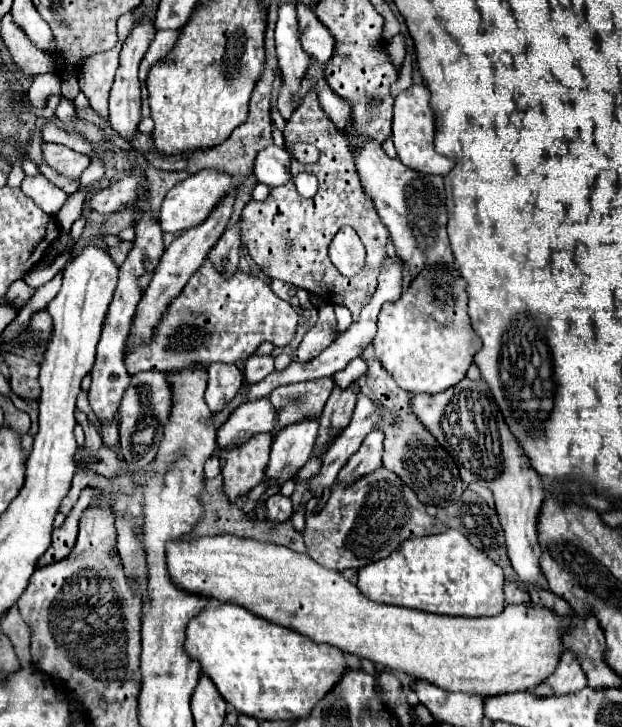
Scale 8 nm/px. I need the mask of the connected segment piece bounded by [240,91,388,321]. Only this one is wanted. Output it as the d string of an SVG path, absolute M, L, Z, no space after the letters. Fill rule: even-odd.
M308 91L302 105L294 111L294 115L290 117L290 121L286 123L286 129L284 129L284 145L286 149L290 151L292 145L296 143L310 143L314 145L318 151L320 151L320 157L316 163L312 165L304 165L304 163L296 163L294 155L290 153L292 157L292 167L290 167L290 173L292 177L296 177L298 173L306 171L306 173L312 173L318 177L318 193L312 197L312 199L306 199L302 197L298 191L296 191L296 185L292 181L288 181L286 185L282 187L276 187L270 191L268 199L266 201L250 201L244 209L242 209L242 215L240 215L240 235L242 235L242 243L246 245L250 257L254 259L254 263L258 267L262 267L262 271L270 277L270 279L280 279L280 281L286 281L286 283L292 283L300 289L306 289L310 293L314 293L316 297L322 297L326 299L324 303L340 303L340 305L346 305L350 311L352 311L352 319L356 321L362 307L372 299L376 287L378 287L378 275L382 271L382 263L386 259L386 243L388 243L388 231L386 227L382 225L382 221L378 219L376 211L374 211L374 205L372 201L364 195L364 189L360 185L360 179L358 179L358 173L356 173L356 167L354 167L354 159L352 159L352 149L350 149L350 143L346 141L344 133L340 133L326 115L322 115L322 109L318 105L318 99L316 99L316 91ZM344 225L350 225L362 239L368 255L366 255L366 265L362 267L362 271L354 277L344 277L330 261L328 257L328 245L330 245L330 239L336 235L336 231ZM290 241L292 243L292 249L286 251L284 249L284 243Z

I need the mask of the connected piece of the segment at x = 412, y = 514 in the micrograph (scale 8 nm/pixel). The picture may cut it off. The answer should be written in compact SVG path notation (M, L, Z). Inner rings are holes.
M376 469L358 481L344 485L334 483L330 497L318 515L306 517L304 543L308 555L328 569L360 569L372 561L388 557L404 539L434 535L444 531L436 517L426 513L414 491L392 471Z

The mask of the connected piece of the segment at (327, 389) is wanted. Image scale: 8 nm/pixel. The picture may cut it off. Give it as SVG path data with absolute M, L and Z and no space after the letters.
M322 377L322 379L278 387L276 391L272 391L268 399L280 415L274 433L286 427L288 423L296 423L304 417L316 417L316 415L320 417L326 399L332 393L332 387L334 387L332 377Z

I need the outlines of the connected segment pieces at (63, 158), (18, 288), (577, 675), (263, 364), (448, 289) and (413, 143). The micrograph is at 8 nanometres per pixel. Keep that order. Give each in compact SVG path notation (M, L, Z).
M44 143L44 161L58 171L60 175L68 177L68 179L78 179L80 173L90 165L88 155L76 153L64 145L56 145L56 143Z
M18 279L18 281L14 281L14 283L8 287L8 291L6 291L6 295L4 295L4 303L20 309L24 303L30 301L30 297L32 297L34 293L36 293L34 287L30 287L24 279Z
M562 651L560 663L554 669L552 675L548 675L546 685L552 687L554 695L564 695L564 693L574 693L586 687L586 675L578 663L578 659L570 651Z
M250 355L250 359L244 361L244 379L248 383L258 383L262 381L270 371L274 371L274 357L260 357L260 355Z
M428 267L410 289L396 301L386 303L378 315L378 333L374 337L374 351L378 361L394 381L410 393L446 391L466 377L474 353L482 347L468 317L466 283L458 269Z
M412 85L410 89L406 89L404 93L400 93L396 97L392 129L394 129L392 139L394 139L398 159L406 167L420 171L420 173L430 173L430 175L446 175L454 167L452 159L446 159L444 155L438 155L434 151L436 117L434 117L434 111L430 107L430 91L426 85Z

